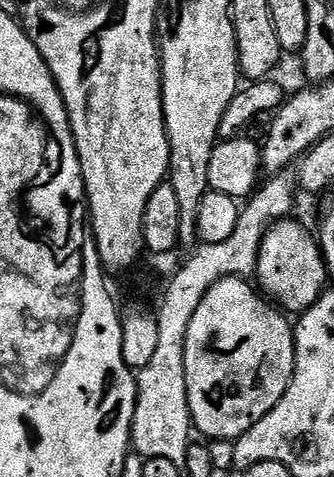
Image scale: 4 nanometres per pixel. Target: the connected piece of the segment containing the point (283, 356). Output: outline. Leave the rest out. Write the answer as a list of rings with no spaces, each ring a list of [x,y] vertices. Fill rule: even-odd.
[[[226,276],[217,281],[205,298],[201,298],[201,306],[197,306],[197,314],[193,314],[189,334],[185,338],[185,382],[191,423],[194,431],[207,436],[203,438],[208,441],[234,442],[245,435],[257,422],[261,422],[261,418],[265,418],[265,414],[269,414],[269,410],[273,410],[273,406],[277,406],[295,373],[292,321],[287,321],[290,319],[278,307],[272,306],[247,284],[250,283],[241,276]]]

